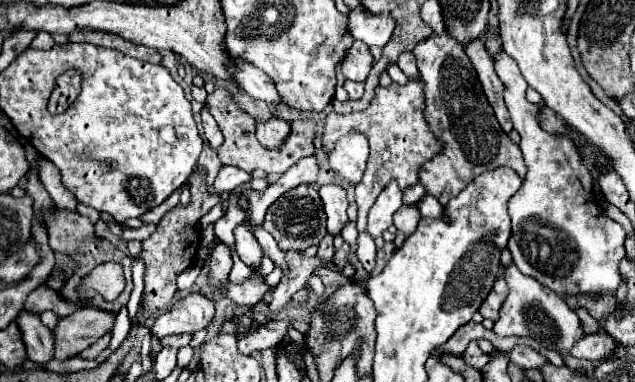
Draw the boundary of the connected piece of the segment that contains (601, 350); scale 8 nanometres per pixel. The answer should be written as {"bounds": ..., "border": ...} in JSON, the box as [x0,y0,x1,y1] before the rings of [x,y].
{"bounds":[572,332,616,362],"border":[[[598,332],[598,334],[582,336],[572,346],[572,356],[592,360],[592,362],[602,362],[606,356],[610,356],[614,348],[616,348],[616,340],[610,338],[606,332]]]}

